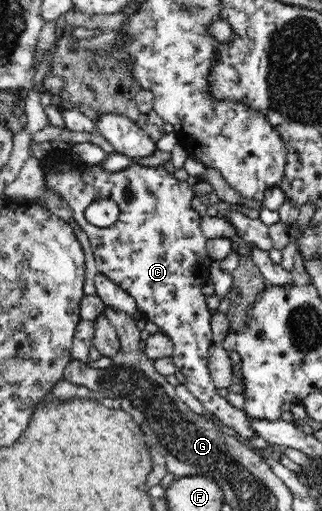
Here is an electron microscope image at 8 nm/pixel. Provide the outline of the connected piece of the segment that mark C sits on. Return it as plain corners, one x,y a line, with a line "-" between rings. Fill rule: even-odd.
53,147
52,154
42,162
51,166
43,173
47,185
63,197
71,207
77,225
85,231
98,272
133,296
145,318
158,326
158,332
171,337
175,344
175,352
172,352
174,364
185,376
184,384
189,392
199,399
205,410
235,430
242,440
259,438
245,411
233,407
225,397
221,397
210,377
207,359
213,340
211,312
201,289
210,278
211,260
207,257
207,238
200,228
202,218
192,206
193,186
174,178
166,168
139,164
131,164
114,174
103,171
101,164
86,165
89,166
88,174
62,170
65,169
63,164
69,168
75,162
72,152
60,154
-
55,164
62,164
62,169
55,169
-
127,194
133,195
131,202
128,202
-
99,199
113,200
118,204
121,214
117,224
97,228
87,222
85,208

